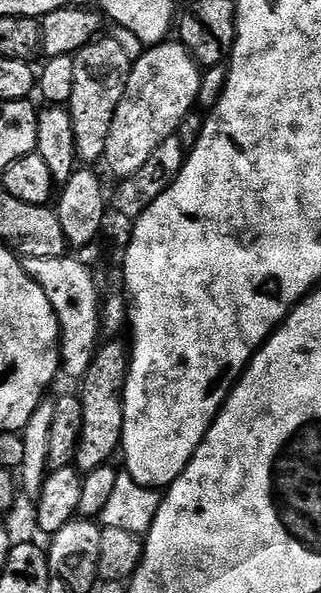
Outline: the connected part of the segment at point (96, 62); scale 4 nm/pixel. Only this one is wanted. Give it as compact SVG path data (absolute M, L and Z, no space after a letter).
M100 37L91 43L86 43L81 50L75 52L73 56L73 97L69 104L69 110L71 112L71 120L73 121L73 141L77 145L77 157L79 158L80 164L95 165L95 162L98 164L102 160L103 154L105 153L105 145L109 141L109 129L113 129L113 117L117 113L117 105L121 105L121 97L125 97L125 85L129 81L132 62L132 56L127 56L126 49L117 40L106 39L106 37Z

